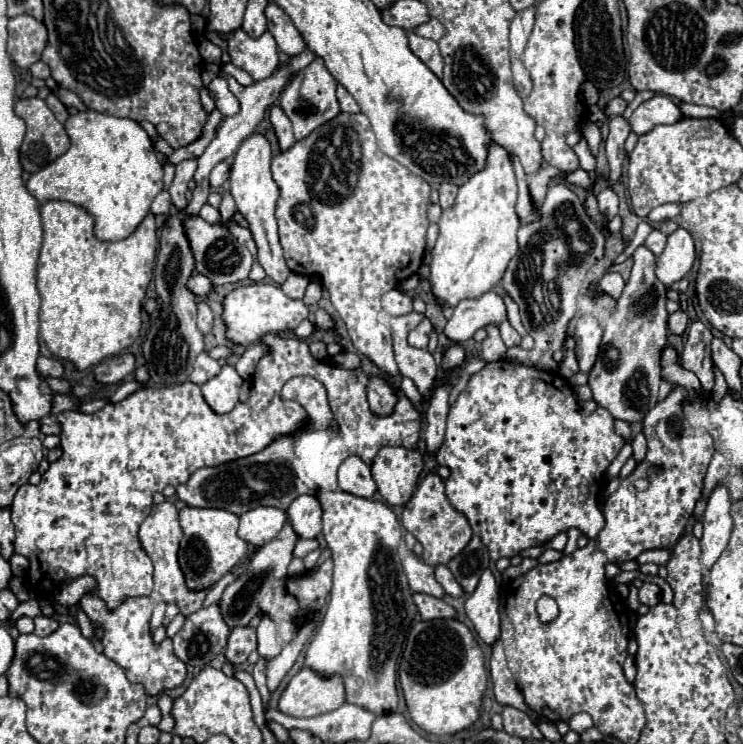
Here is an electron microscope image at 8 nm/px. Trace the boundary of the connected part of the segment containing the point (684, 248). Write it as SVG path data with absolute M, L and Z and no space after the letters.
M679 227L673 231L667 239L665 251L657 257L657 269L655 275L659 281L663 281L667 287L683 279L695 263L695 243L687 229Z

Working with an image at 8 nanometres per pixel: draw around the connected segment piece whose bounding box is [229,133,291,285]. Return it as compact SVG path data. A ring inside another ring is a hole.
M253 133L239 145L237 153L233 155L229 183L231 183L231 195L237 203L237 209L249 221L249 231L259 249L259 265L265 269L269 279L273 279L277 285L283 285L285 279L291 275L291 270L287 267L284 251L279 245L277 221L275 221L275 203L279 197L279 187L271 177L269 165L271 165L271 145L261 133Z

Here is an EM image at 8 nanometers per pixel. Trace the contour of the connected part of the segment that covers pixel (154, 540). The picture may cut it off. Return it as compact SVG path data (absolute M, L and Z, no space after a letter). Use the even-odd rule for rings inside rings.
M169 501L161 503L161 505L153 505L151 507L151 513L149 517L141 523L141 529L139 529L139 541L145 549L145 553L151 557L153 561L153 567L155 567L155 573L153 573L153 593L149 595L149 599L153 603L159 603L159 601L165 601L165 603L171 603L175 601L179 611L187 617L195 611L199 611L203 607L203 599L205 595L209 593L207 591L199 591L199 593L191 593L187 587L185 587L185 579L183 579L183 573L179 569L179 563L177 563L177 547L179 547L179 541L183 537L183 531L179 527L179 519L177 519L177 507Z

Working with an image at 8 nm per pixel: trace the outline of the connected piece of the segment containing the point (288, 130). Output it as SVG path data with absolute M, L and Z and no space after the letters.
M273 105L273 107L271 107L271 123L273 123L273 127L275 127L275 133L277 133L281 151L289 149L289 147L295 143L293 127L291 127L291 121L287 119L287 115L283 113L283 109L281 109L279 105Z

